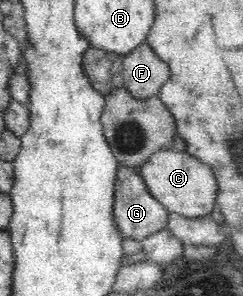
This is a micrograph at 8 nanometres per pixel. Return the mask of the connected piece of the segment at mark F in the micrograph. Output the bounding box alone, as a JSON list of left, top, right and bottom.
[83,43,170,101]

